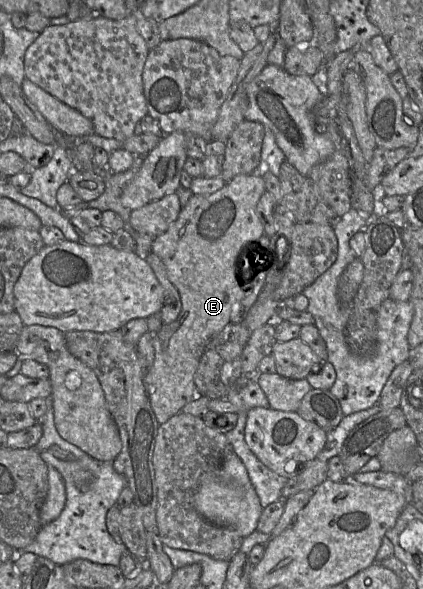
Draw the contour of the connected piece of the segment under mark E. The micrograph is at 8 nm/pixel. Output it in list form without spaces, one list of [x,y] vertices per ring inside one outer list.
[[[238,175],[215,193],[193,195],[181,209],[176,221],[164,233],[153,238],[152,253],[164,263],[168,279],[178,290],[181,300],[181,312],[178,318],[170,324],[163,325],[153,334],[155,358],[144,375],[149,402],[159,424],[181,413],[187,403],[202,396],[197,392],[194,375],[207,344],[226,325],[242,322],[258,299],[260,293],[248,291],[247,279],[250,275],[243,267],[241,270],[240,263],[242,265],[246,249],[255,244],[252,241],[260,241],[264,234],[264,226],[257,214],[257,203],[265,192],[265,182],[261,175]]]

